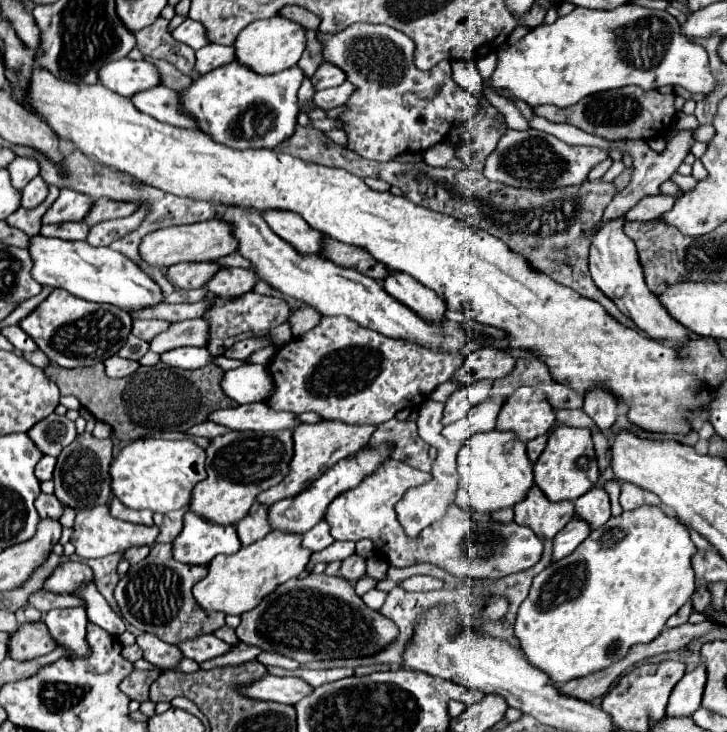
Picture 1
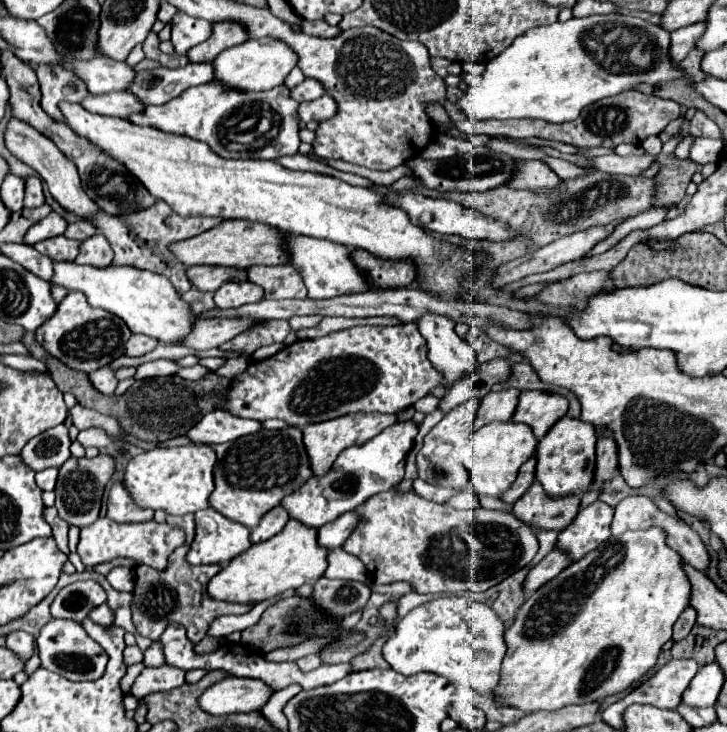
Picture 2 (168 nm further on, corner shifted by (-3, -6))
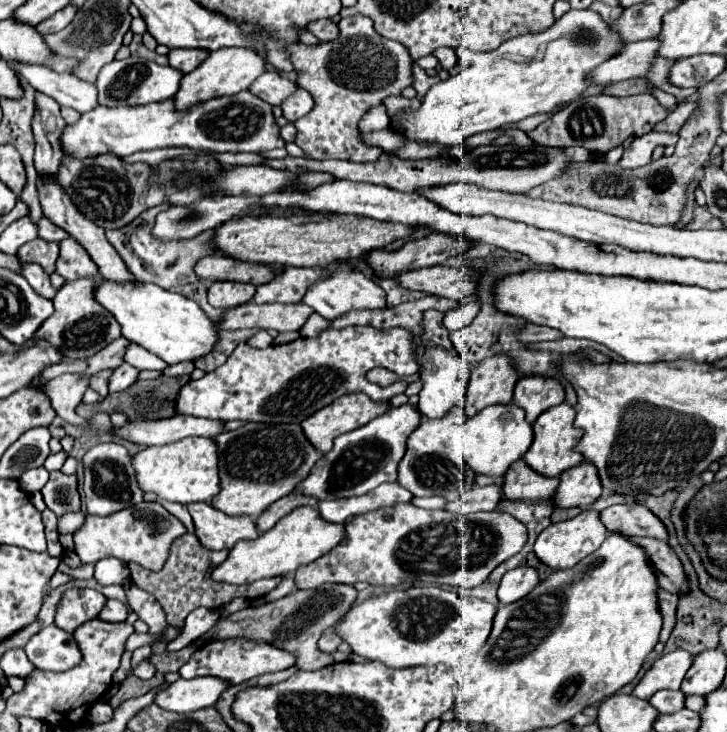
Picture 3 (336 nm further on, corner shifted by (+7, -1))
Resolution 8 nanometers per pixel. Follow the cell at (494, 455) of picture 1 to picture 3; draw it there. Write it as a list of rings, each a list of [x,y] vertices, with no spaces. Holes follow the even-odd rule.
[[[496,404],[484,408],[480,414],[472,416],[464,424],[464,460],[476,474],[488,474],[494,478],[504,476],[508,466],[522,458],[534,440],[532,424],[524,418],[524,410],[516,404]]]

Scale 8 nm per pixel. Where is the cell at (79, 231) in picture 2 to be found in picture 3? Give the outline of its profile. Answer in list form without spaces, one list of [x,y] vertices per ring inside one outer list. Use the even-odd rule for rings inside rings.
[[[40,218],[36,222],[36,226],[38,226],[38,236],[46,242],[60,242],[60,240],[68,238],[68,234],[62,228],[58,228],[56,224],[52,224],[48,218]]]

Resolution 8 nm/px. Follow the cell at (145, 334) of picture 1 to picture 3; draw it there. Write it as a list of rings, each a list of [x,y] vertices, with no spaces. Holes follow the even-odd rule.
[[[120,336],[116,342],[108,344],[108,346],[102,348],[98,354],[94,354],[92,358],[88,358],[88,360],[86,360],[88,368],[84,370],[84,376],[94,376],[96,372],[106,370],[106,368],[110,368],[110,370],[118,368],[118,366],[122,364],[122,356],[124,356],[126,346],[128,346],[128,340]]]

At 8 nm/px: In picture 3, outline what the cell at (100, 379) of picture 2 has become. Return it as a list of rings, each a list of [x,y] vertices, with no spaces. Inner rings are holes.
[[[62,374],[58,378],[42,382],[42,392],[48,396],[52,408],[60,418],[70,424],[88,428],[88,420],[76,414],[76,406],[82,402],[82,394],[86,392],[88,382],[90,378],[84,378],[82,374]]]

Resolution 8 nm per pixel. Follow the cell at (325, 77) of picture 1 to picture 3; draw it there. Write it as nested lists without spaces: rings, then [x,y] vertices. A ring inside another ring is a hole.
[[[266,72],[260,74],[260,78],[256,78],[248,90],[272,106],[280,106],[280,102],[286,100],[296,90],[296,86],[286,78],[278,78],[274,72]]]

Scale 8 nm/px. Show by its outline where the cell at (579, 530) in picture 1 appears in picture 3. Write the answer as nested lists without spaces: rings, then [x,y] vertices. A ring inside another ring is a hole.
[[[518,566],[510,572],[506,572],[500,586],[498,586],[500,604],[512,604],[512,602],[524,598],[526,594],[530,594],[530,590],[538,582],[540,582],[538,572],[534,568],[528,568],[528,566]]]

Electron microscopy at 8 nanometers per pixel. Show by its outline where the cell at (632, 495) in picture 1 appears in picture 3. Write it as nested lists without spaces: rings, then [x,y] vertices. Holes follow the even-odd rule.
[[[614,504],[600,512],[600,522],[608,532],[620,532],[624,536],[648,536],[664,542],[668,540],[664,524],[646,506]]]

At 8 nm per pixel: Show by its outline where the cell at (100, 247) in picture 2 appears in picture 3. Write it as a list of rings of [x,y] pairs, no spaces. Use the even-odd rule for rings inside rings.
[[[66,238],[60,242],[56,272],[66,280],[78,280],[88,276],[98,276],[98,266],[74,238]]]

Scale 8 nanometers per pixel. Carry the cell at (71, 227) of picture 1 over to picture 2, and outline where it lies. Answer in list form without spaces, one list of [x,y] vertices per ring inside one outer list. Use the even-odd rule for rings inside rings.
[[[58,235],[58,237],[50,237],[50,239],[44,239],[44,241],[38,241],[34,245],[34,249],[40,251],[42,255],[48,255],[52,261],[76,259],[78,249],[80,249],[80,241],[66,239],[64,235]]]

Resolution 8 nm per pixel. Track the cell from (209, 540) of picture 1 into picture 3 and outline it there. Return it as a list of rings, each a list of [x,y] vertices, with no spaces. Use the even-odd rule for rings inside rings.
[[[208,502],[190,504],[188,512],[196,526],[196,536],[200,538],[204,548],[222,550],[232,548],[238,540],[252,540],[258,538],[260,532],[256,530],[256,522],[244,516],[228,516]]]

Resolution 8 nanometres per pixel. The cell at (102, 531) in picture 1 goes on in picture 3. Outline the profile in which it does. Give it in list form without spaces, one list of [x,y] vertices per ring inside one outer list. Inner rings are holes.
[[[142,502],[110,516],[86,516],[86,524],[76,532],[76,554],[84,564],[96,564],[102,558],[118,558],[126,564],[136,562],[148,570],[160,570],[168,558],[170,544],[186,532],[184,524],[164,510],[158,502]]]

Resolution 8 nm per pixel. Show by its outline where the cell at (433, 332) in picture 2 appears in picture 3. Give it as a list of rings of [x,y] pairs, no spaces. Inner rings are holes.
[[[426,348],[424,354],[424,372],[422,372],[422,390],[420,390],[420,402],[418,408],[428,418],[442,418],[446,416],[456,404],[462,404],[466,386],[470,380],[470,364],[462,360],[460,356],[454,356],[440,348]]]

